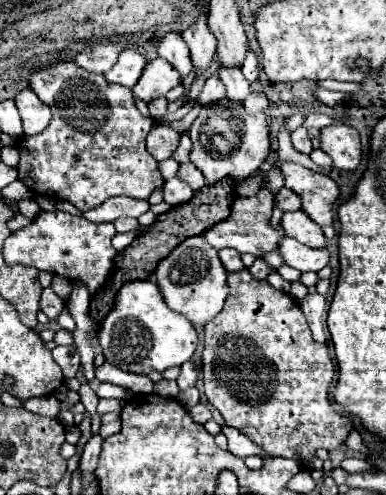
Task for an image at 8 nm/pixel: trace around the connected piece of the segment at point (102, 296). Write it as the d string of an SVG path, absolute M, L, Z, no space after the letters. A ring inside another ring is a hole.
M222 180L222 182L214 184L214 186L204 186L200 192L194 194L194 198L192 198L190 202L186 202L186 204L182 204L182 206L176 206L176 208L172 208L170 212L158 216L156 222L154 222L152 226L148 226L148 228L144 230L144 234L140 234L140 236L130 244L130 248L126 248L122 254L116 256L116 272L114 272L114 276L112 276L108 288L102 290L96 298L92 298L92 302L90 302L90 316L92 316L94 320L102 322L102 320L106 318L106 314L110 312L112 304L114 304L114 296L116 296L118 288L120 288L124 282L130 282L130 280L146 280L146 278L154 272L158 260L166 258L166 256L170 254L170 250L174 250L182 240L186 240L186 238L190 238L190 236L198 236L200 232L208 230L208 228L214 226L216 222L224 220L224 218L230 214L230 204L232 204L232 200L236 198L232 188L234 188L234 186L232 186L230 180Z

